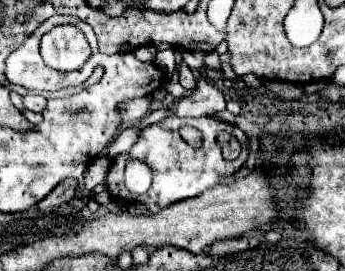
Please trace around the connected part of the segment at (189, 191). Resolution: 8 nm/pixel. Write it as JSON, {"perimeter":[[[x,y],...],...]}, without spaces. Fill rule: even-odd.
{"perimeter":[[[169,116],[161,122],[155,122],[151,126],[147,126],[139,140],[133,144],[133,148],[125,154],[121,154],[117,158],[117,162],[111,166],[109,174],[107,174],[107,184],[109,184],[109,190],[115,198],[123,198],[123,200],[129,200],[129,192],[123,184],[123,168],[125,168],[125,162],[127,160],[141,160],[145,162],[151,172],[153,172],[153,184],[151,184],[151,190],[147,196],[141,196],[139,200],[143,204],[147,204],[147,208],[151,212],[159,212],[167,206],[171,206],[173,202],[179,202],[179,200],[187,200],[187,198],[195,198],[199,196],[201,192],[213,188],[217,184],[217,156],[221,156],[221,148],[217,144],[217,134],[219,132],[229,132],[233,134],[239,142],[241,142],[241,156],[237,160],[247,160],[247,150],[249,150],[249,140],[247,136],[243,134],[243,130],[235,124],[227,124],[227,122],[221,122],[213,116],[203,116],[203,118],[177,118],[177,116]],[[181,126],[193,126],[197,130],[203,132],[203,146],[201,148],[191,148],[181,136],[179,136],[179,128]]]}

